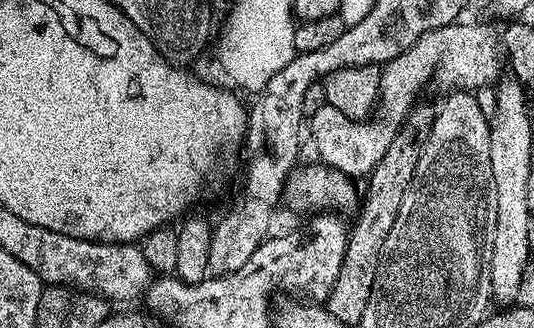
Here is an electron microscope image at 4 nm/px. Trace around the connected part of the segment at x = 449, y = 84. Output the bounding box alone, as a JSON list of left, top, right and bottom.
[307,28,498,180]

